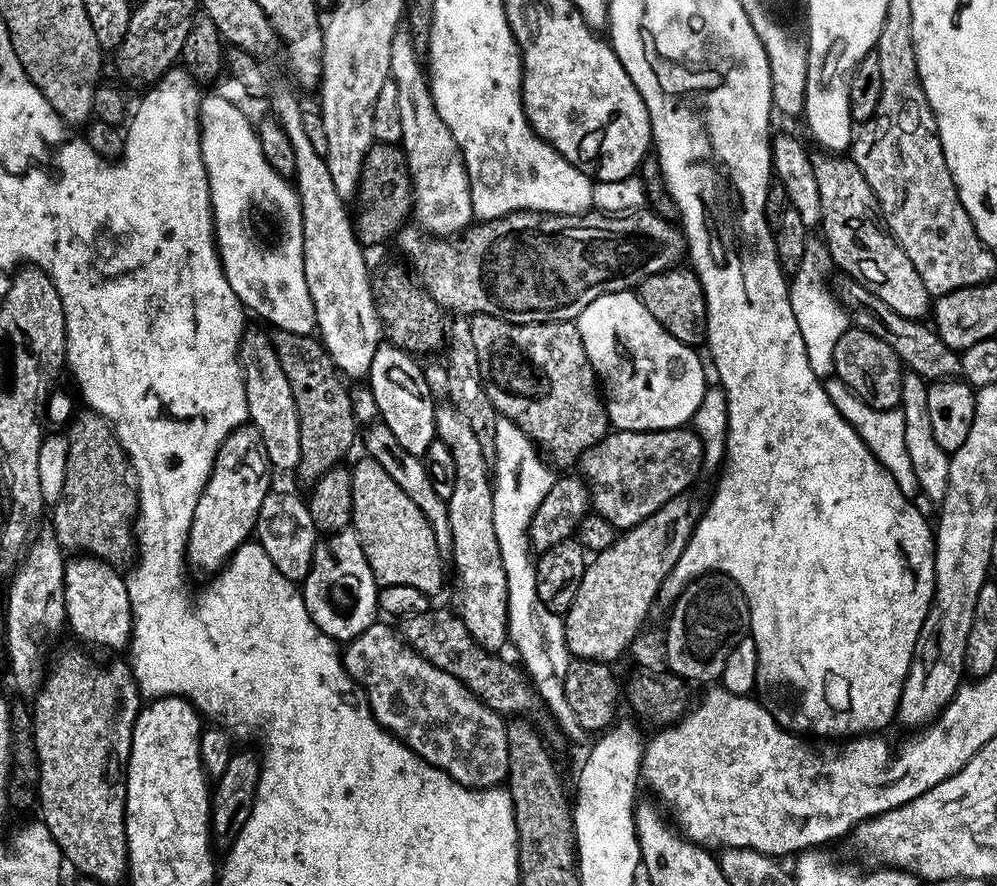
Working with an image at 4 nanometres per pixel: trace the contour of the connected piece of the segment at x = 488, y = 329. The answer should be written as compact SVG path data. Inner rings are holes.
M483 314L473 315L470 321L475 349L478 350L478 362L481 363L481 378L490 402L499 415L514 422L539 445L557 469L564 468L567 464L575 465L587 448L608 435L608 409L598 387L596 371L592 369L592 363L586 354L586 346L582 346L582 334L573 321L515 324L497 316Z

